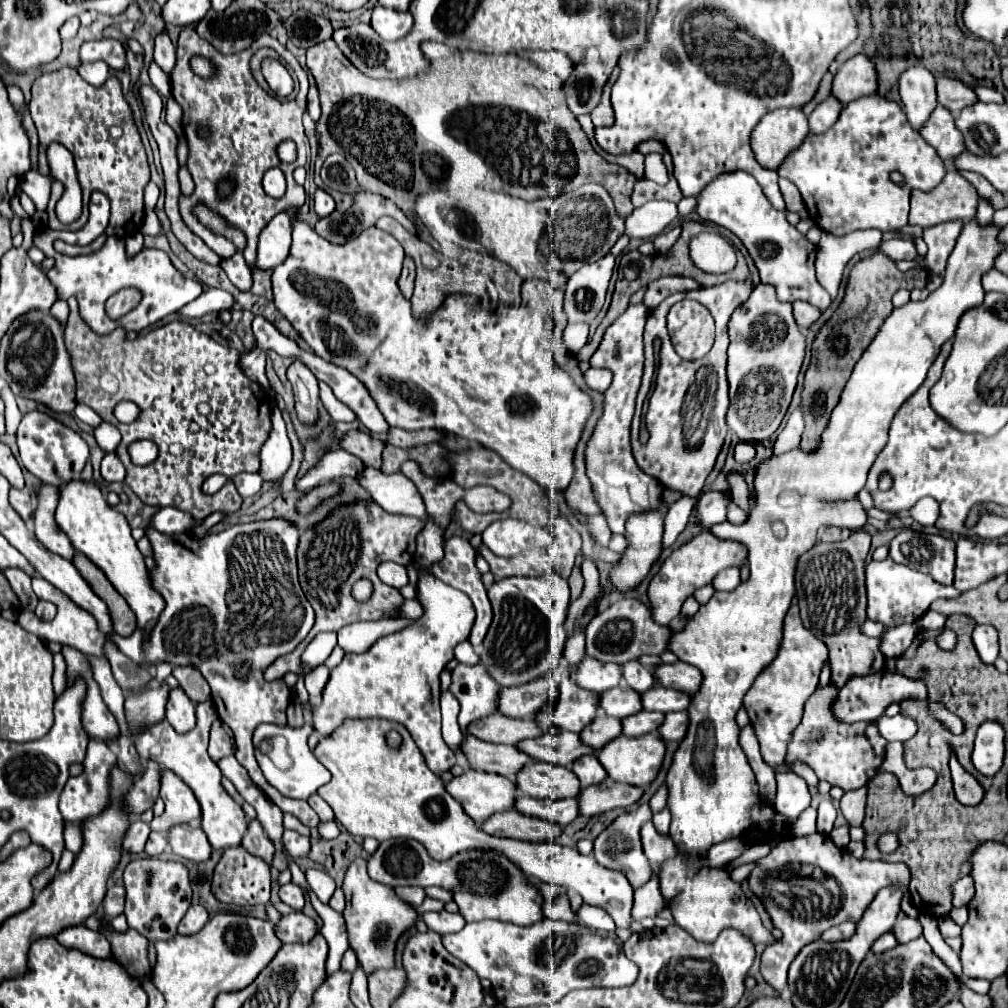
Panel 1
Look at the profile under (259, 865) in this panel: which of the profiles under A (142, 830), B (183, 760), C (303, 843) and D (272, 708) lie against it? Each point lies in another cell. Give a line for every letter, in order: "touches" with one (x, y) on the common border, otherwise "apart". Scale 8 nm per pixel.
A: apart
B: touches (231, 846)
C: apart
D: apart

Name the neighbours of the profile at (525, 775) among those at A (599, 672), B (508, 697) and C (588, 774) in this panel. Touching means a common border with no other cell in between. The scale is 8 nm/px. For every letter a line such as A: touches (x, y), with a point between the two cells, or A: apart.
A: apart
B: apart
C: touches (576, 776)

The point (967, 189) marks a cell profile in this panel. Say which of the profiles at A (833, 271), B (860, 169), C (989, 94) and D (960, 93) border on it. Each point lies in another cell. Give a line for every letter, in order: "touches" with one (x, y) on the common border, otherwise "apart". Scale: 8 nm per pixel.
A: apart
B: touches (922, 189)
C: apart
D: apart

